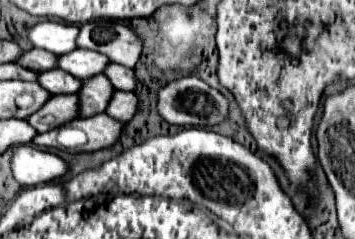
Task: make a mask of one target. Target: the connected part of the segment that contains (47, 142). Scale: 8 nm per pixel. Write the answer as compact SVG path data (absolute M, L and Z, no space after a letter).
M49 130L49 132L43 132L43 134L37 134L35 138L33 138L33 142L31 144L35 144L35 146L53 146L53 148L57 148L57 140L55 140L55 136L57 136L57 130Z

